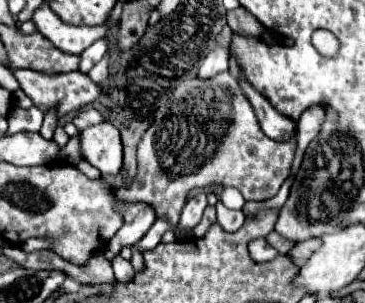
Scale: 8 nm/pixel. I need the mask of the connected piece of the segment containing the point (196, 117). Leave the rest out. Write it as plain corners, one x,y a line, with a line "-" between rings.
227,71
219,73
209,81
189,79
177,85
177,89
173,89
173,93
169,95
169,101
165,101
165,105
157,109
153,125
141,139
137,155
139,171
135,181
129,187
121,187
113,193
127,201
151,203
153,209
157,211
157,217
167,217
173,227
179,221
179,213
183,209
187,193
197,187
207,187
213,181
225,187
239,189
245,201
265,201
275,197
281,183
287,179
291,171
295,151
297,151
297,135
293,135
289,141
275,141
261,131
261,125
249,101
243,97
237,79
231,77

